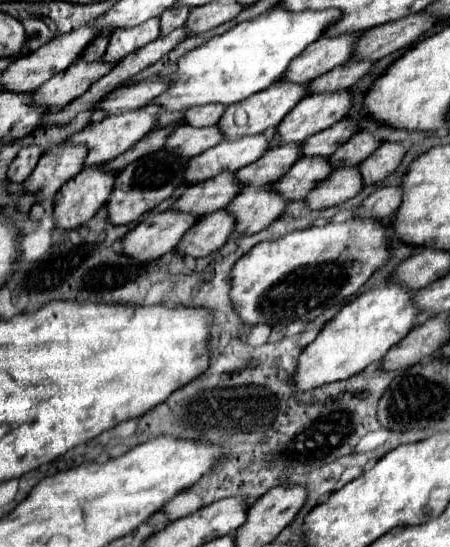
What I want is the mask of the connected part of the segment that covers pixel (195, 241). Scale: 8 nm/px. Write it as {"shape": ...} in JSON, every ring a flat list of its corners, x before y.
{"shape":[[226,210,212,212,208,216,202,216,190,232,180,240,178,244,178,254,180,256,190,256,190,258,202,258,208,256,210,252,216,252,222,248,230,232,234,230,234,218]]}

